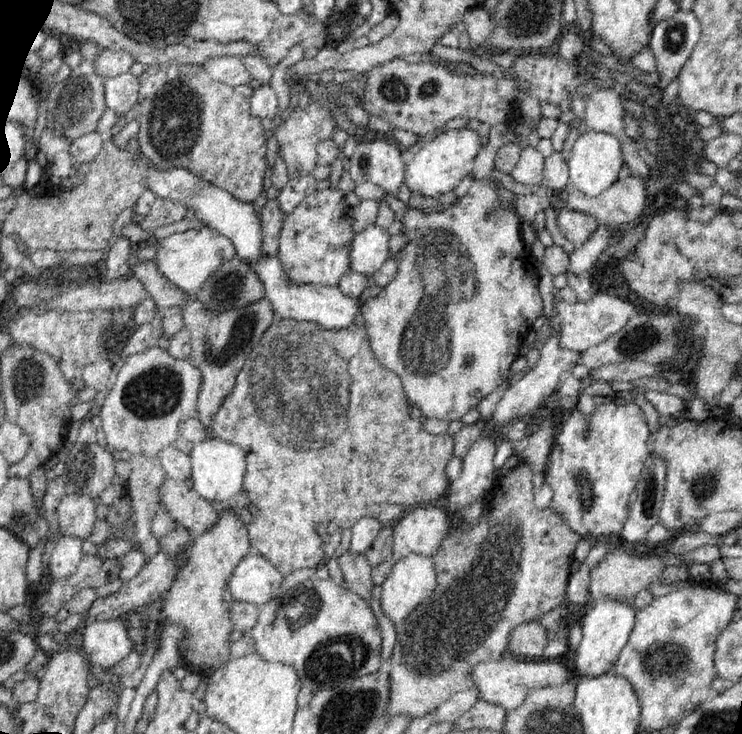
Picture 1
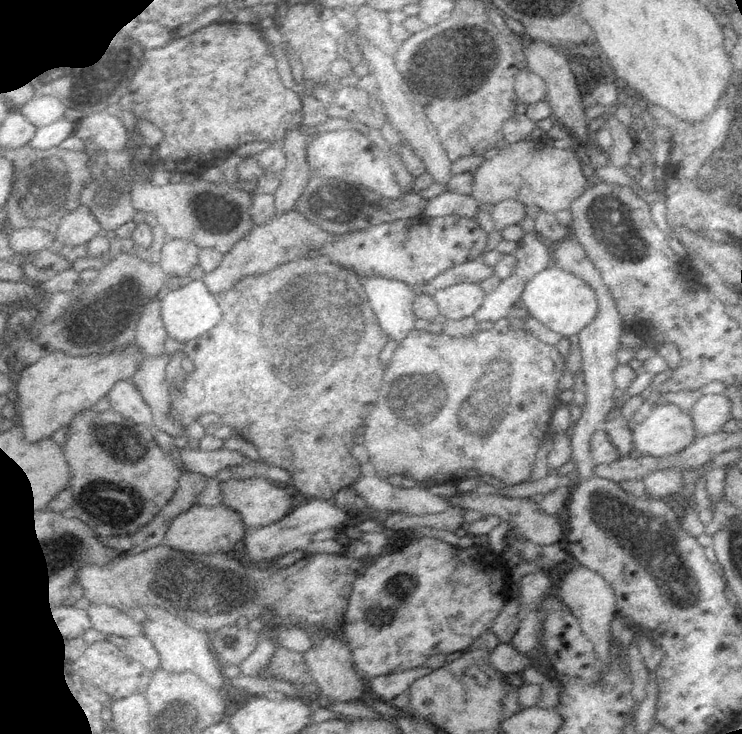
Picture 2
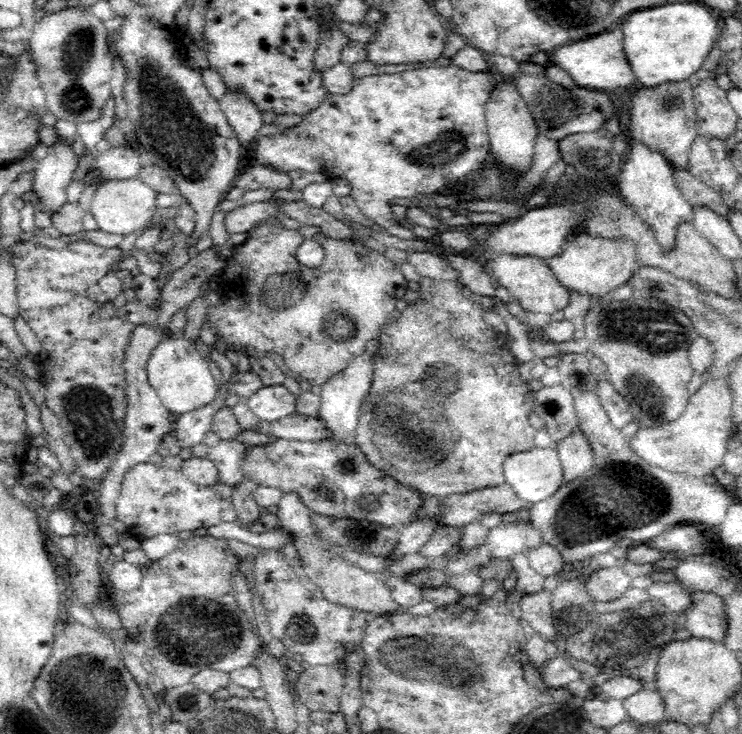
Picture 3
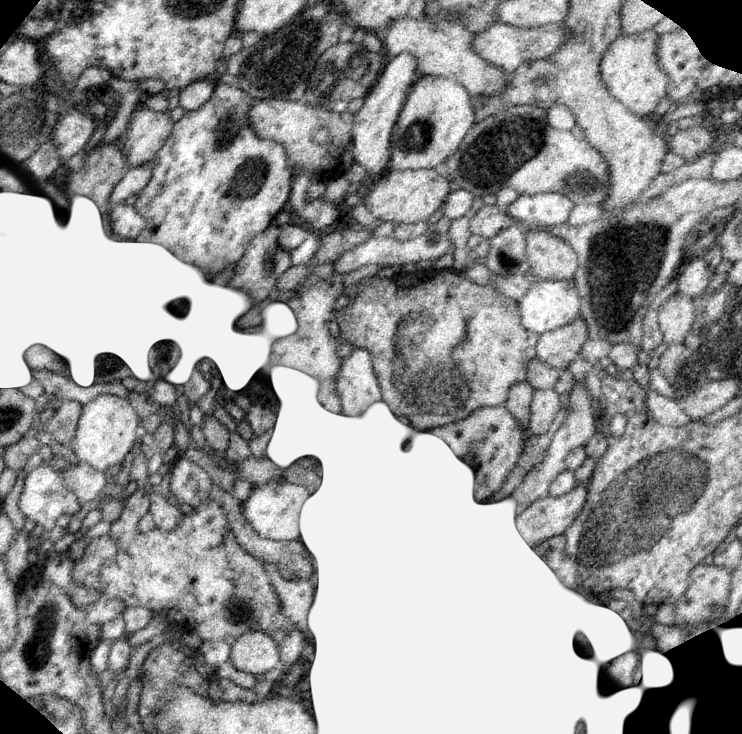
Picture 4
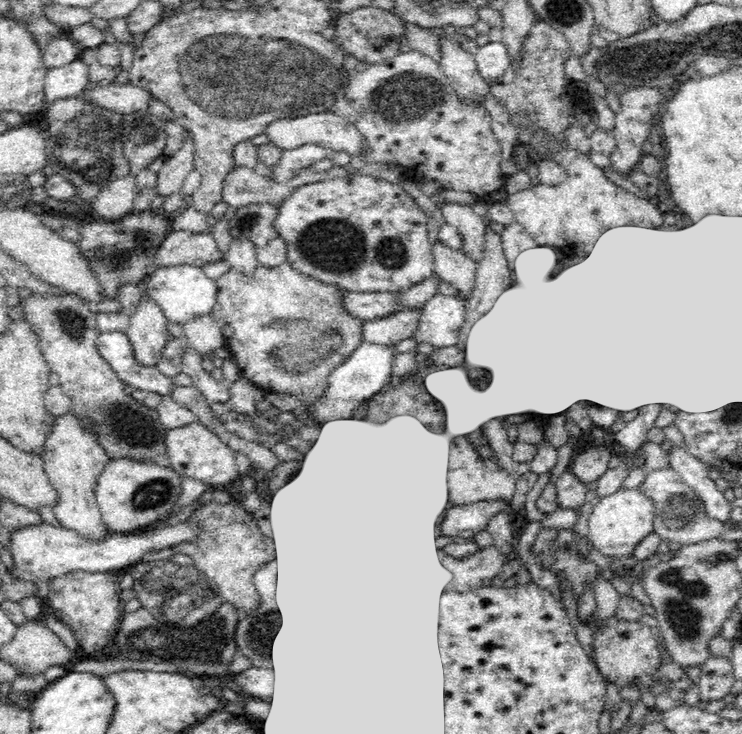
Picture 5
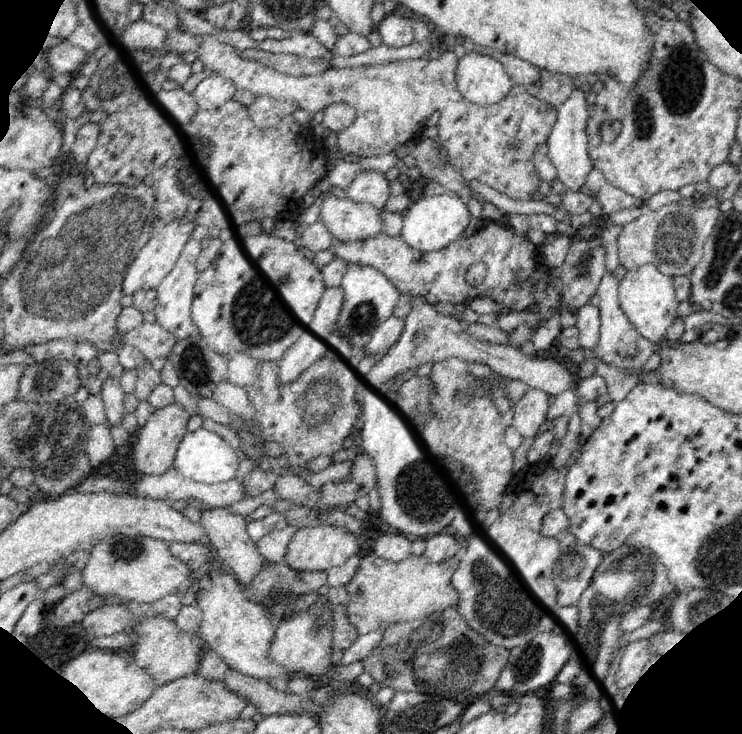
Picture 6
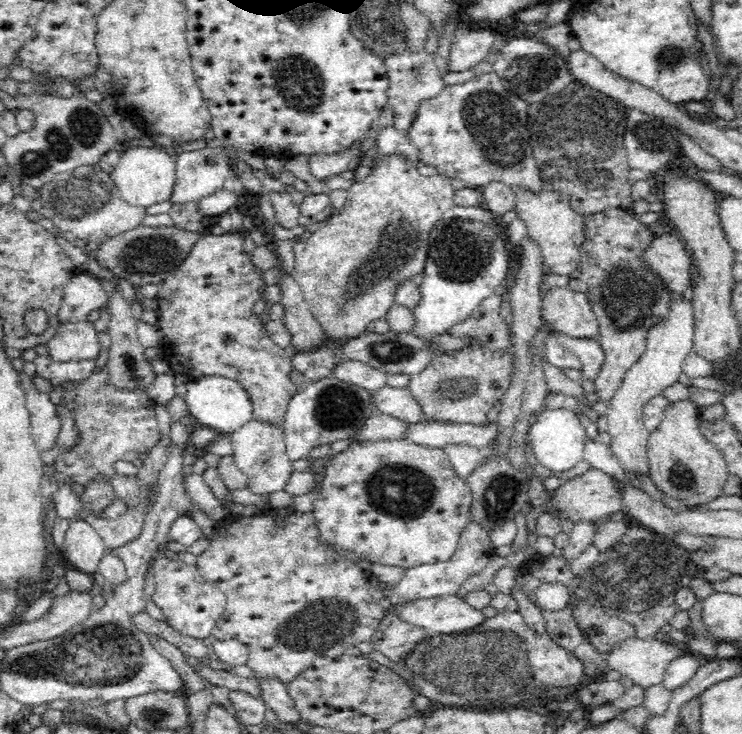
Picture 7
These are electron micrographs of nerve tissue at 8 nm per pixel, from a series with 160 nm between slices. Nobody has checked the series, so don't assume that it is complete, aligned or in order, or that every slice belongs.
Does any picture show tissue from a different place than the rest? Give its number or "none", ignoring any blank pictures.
none

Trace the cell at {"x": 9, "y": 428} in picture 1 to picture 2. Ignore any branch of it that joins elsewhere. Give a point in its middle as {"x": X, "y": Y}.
{"x": 106, "y": 130}

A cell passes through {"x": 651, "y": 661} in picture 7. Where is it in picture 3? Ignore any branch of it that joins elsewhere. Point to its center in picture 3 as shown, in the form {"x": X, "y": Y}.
{"x": 537, "y": 609}

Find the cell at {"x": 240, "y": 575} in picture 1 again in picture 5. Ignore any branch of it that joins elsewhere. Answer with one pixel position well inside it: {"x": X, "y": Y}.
{"x": 113, "y": 348}

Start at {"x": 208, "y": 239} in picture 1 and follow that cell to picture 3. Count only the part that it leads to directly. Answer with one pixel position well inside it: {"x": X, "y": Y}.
{"x": 340, "y": 582}

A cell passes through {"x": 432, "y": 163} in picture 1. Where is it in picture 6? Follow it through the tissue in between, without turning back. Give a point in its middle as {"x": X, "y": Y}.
{"x": 429, "y": 224}

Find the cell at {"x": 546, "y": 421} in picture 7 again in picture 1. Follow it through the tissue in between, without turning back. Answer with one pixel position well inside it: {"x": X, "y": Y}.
{"x": 217, "y": 467}

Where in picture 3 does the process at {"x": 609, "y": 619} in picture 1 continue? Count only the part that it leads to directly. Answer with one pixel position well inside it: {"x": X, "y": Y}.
{"x": 601, "y": 64}

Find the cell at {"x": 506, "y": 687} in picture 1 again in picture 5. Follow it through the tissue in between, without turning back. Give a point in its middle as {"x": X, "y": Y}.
{"x": 72, "y": 459}

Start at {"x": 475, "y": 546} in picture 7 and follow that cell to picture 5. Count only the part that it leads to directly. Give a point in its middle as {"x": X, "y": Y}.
{"x": 293, "y": 160}

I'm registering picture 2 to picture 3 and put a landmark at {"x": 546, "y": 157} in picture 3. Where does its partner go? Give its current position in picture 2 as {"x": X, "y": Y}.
{"x": 272, "y": 622}

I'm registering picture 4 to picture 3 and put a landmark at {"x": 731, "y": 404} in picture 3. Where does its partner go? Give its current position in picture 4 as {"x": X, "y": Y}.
{"x": 621, "y": 116}

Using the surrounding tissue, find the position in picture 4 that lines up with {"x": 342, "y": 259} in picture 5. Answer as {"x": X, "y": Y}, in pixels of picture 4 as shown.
{"x": 460, "y": 431}

